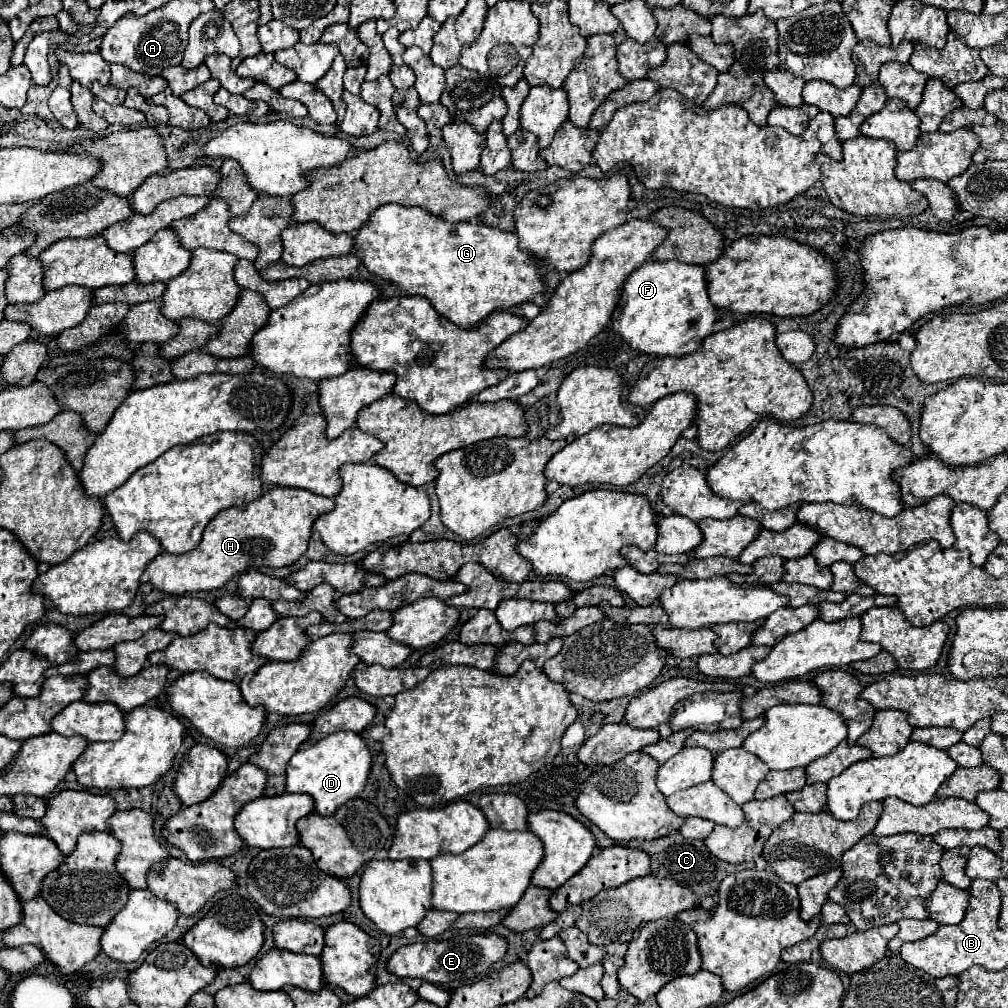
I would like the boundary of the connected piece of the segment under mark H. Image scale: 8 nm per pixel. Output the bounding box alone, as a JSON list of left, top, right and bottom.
[146,486,334,596]

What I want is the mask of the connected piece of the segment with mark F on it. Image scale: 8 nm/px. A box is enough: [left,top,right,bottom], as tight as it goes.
[612,260,720,356]

